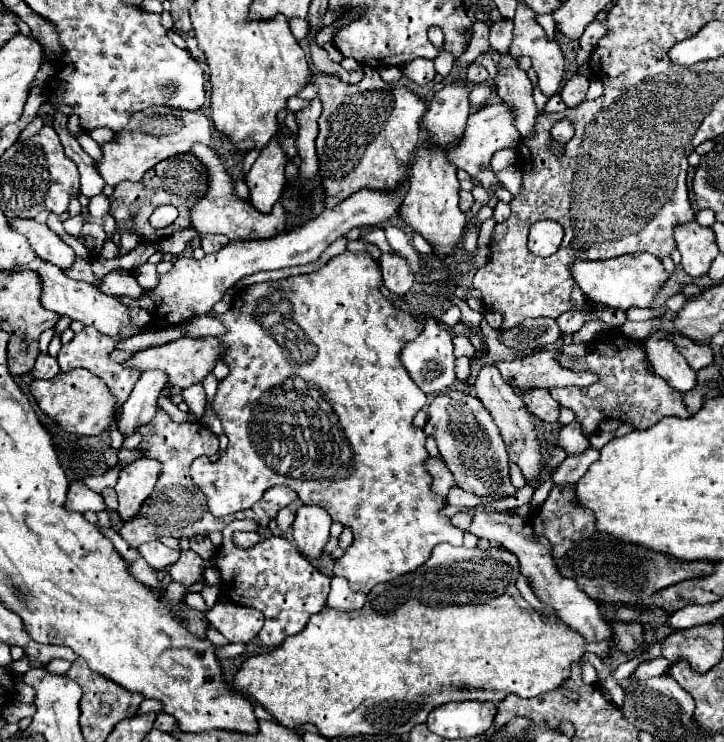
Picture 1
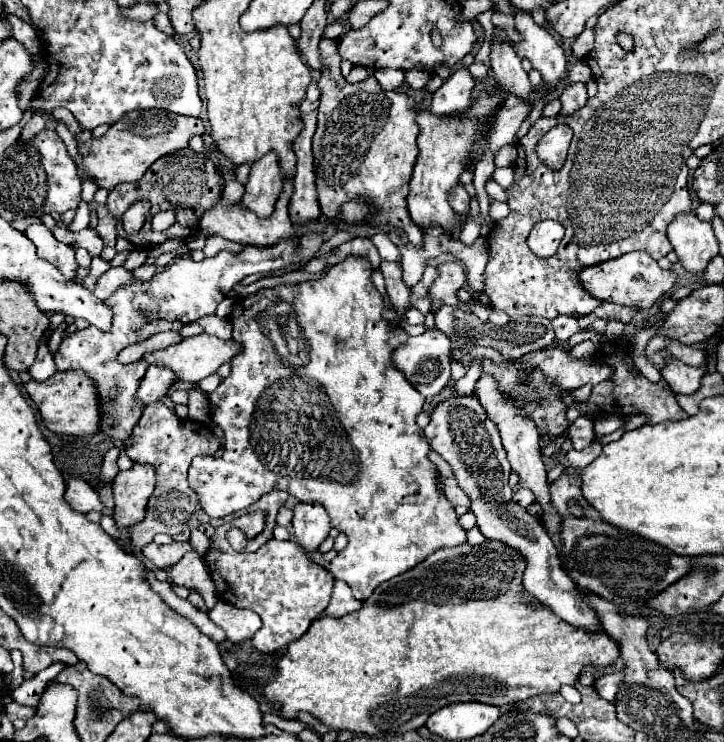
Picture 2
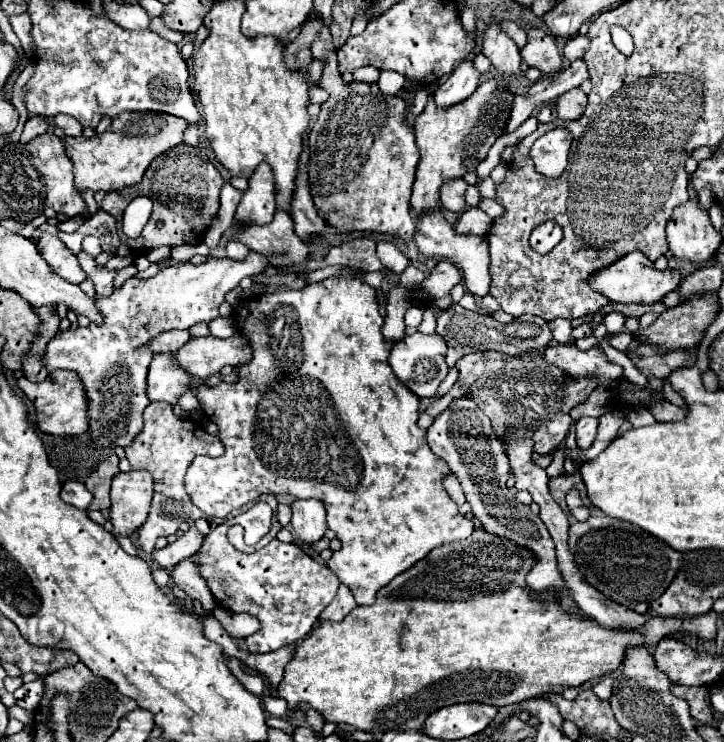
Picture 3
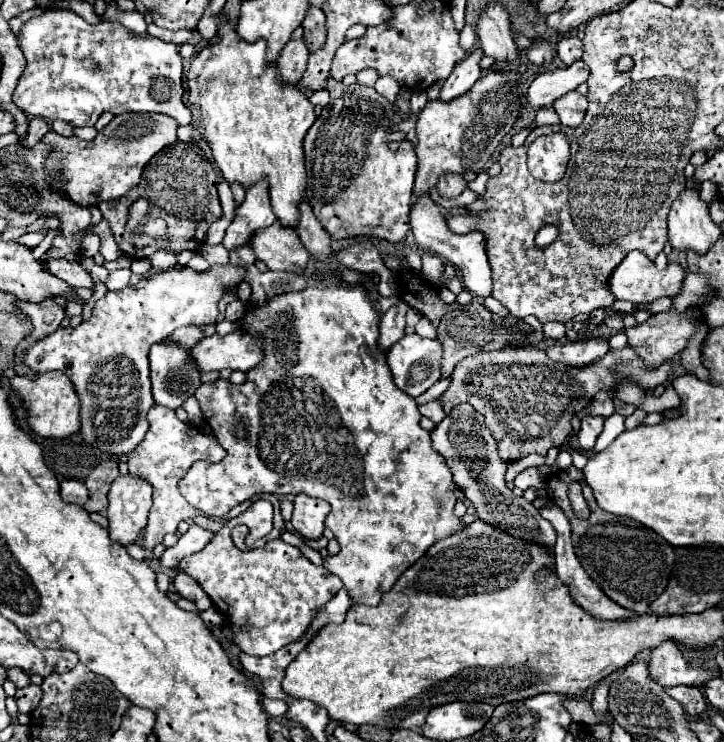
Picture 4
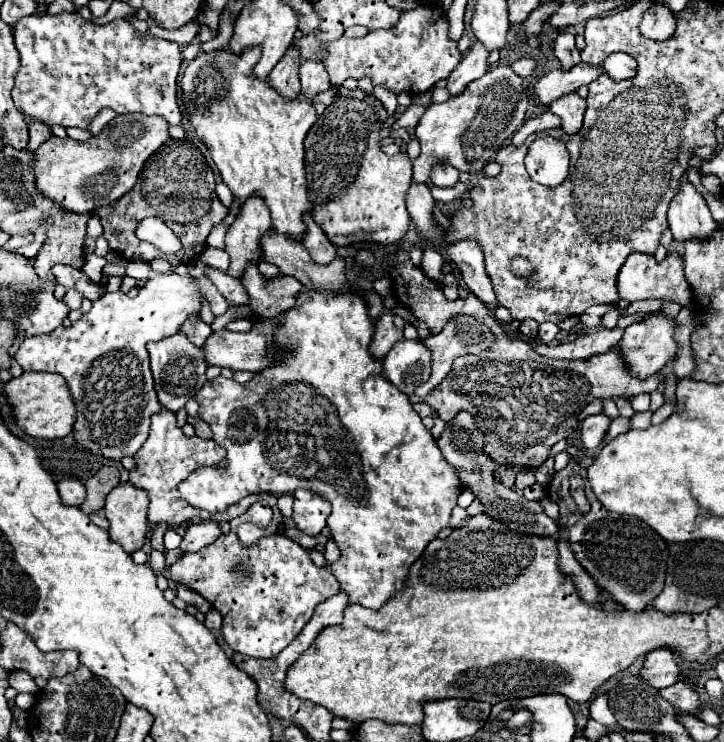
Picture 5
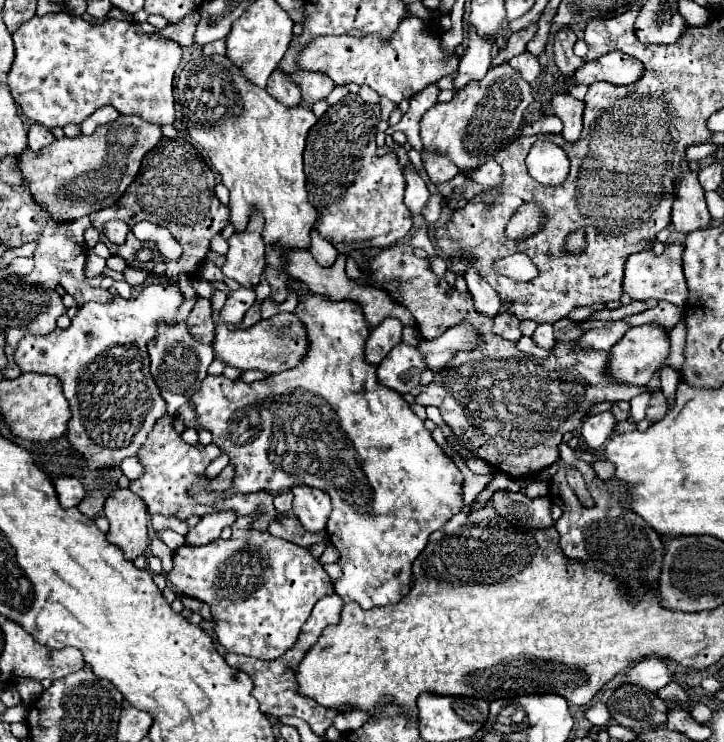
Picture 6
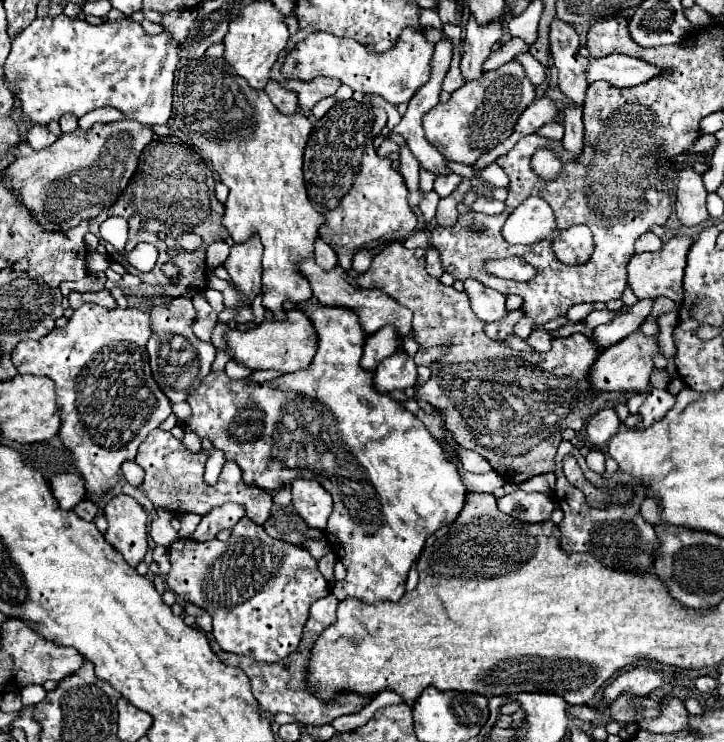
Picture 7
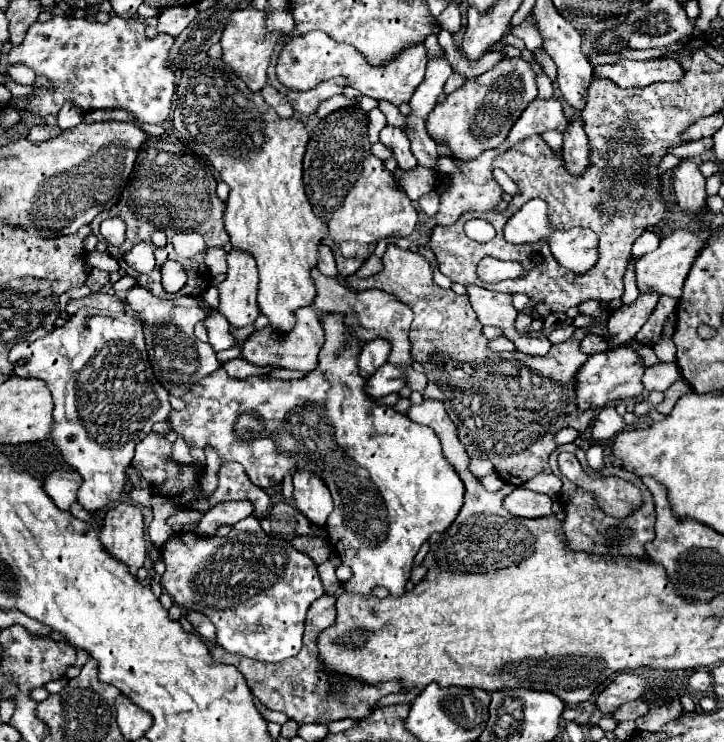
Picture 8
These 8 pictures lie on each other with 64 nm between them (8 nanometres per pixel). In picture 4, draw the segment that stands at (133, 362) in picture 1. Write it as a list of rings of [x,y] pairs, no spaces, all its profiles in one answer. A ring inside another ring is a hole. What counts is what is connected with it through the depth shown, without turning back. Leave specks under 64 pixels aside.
[[[234,330],[234,334],[228,336],[214,334],[202,338],[196,346],[188,348],[188,354],[202,374],[224,368],[246,372],[258,364],[258,358],[262,358],[262,346],[252,334]]]

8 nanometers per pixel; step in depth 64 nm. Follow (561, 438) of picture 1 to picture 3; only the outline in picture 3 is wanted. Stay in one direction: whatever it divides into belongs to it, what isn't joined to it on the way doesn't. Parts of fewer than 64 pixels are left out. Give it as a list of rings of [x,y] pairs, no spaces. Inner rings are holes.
[[[580,418],[576,422],[576,442],[578,442],[578,448],[586,450],[594,442],[596,426],[598,426],[596,418]]]

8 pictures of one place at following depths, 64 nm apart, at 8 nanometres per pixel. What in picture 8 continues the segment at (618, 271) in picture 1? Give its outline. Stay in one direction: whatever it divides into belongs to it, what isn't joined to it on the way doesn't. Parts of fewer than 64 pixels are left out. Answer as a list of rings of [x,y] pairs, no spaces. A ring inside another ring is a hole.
[[[676,230],[662,238],[660,246],[654,252],[648,252],[636,260],[634,274],[636,274],[636,286],[642,294],[666,294],[672,298],[682,296],[682,282],[686,280],[686,274],[690,270],[690,262],[694,262],[694,252],[698,252],[698,246],[702,246],[702,236],[686,230]]]

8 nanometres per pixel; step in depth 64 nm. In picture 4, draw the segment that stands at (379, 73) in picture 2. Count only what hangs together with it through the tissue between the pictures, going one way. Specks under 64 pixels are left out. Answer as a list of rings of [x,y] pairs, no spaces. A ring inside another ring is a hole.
[[[380,76],[378,82],[374,84],[374,88],[376,88],[378,94],[382,94],[382,96],[388,98],[390,102],[394,102],[402,86],[400,86],[400,82],[398,82],[396,78],[392,78],[392,76]]]

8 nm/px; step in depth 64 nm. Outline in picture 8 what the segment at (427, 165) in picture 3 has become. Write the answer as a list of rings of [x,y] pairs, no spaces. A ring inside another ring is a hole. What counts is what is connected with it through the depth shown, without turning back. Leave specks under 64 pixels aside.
[[[506,58],[490,72],[466,80],[460,90],[446,98],[446,102],[436,104],[426,118],[426,130],[434,140],[448,146],[450,156],[458,160],[474,160],[484,150],[496,148],[506,140],[510,128],[534,98],[536,82],[530,64],[526,60]]]

